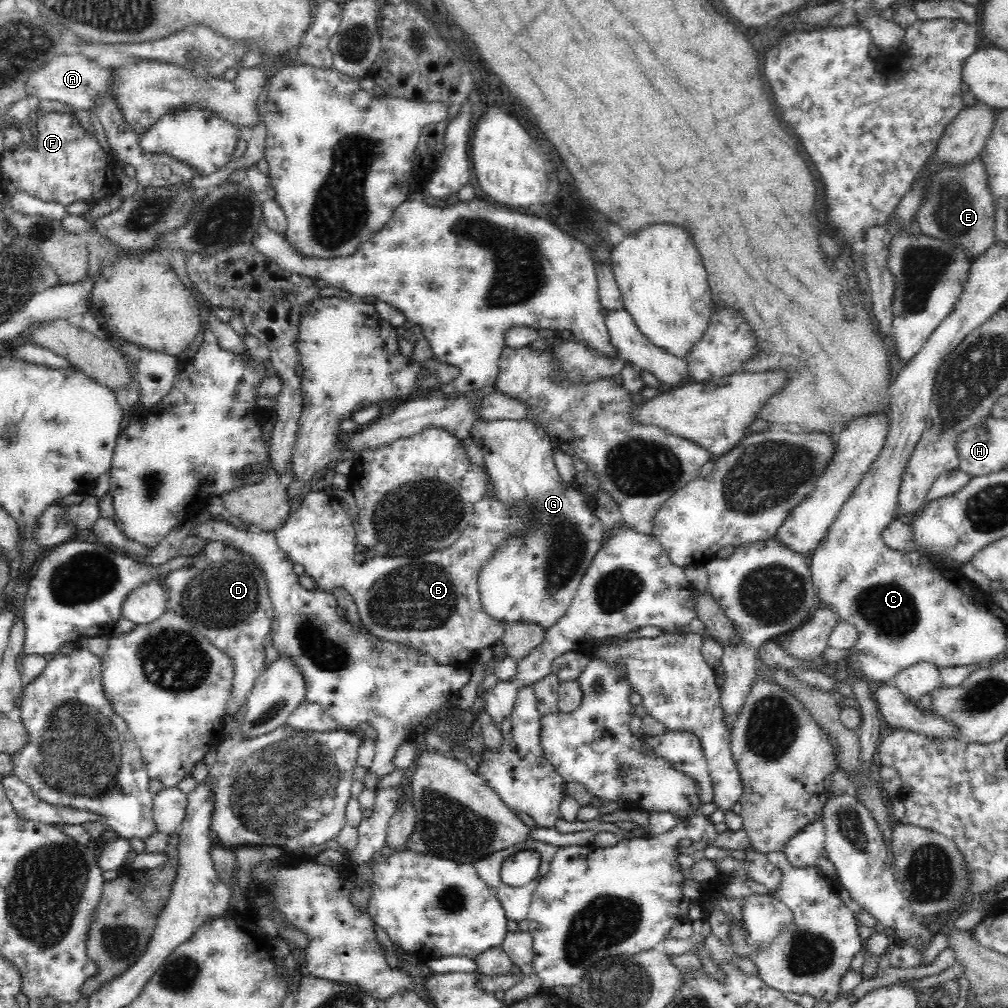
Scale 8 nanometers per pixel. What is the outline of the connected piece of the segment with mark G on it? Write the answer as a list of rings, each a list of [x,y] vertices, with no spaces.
[[[475,420],[469,436],[481,447],[491,496],[504,504],[519,504],[520,513],[525,513],[525,518],[531,522],[523,541],[510,539],[496,549],[482,567],[478,584],[483,607],[495,622],[502,622],[504,626],[509,623],[532,623],[546,632],[570,606],[586,568],[605,543],[606,530],[594,510],[584,504],[579,485],[574,482],[574,486],[570,487],[558,476],[552,441],[542,427],[530,420]]]

